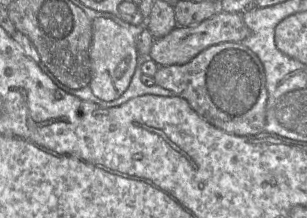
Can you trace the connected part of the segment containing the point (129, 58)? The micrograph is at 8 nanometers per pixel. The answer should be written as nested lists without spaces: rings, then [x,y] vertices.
[[[104,17],[95,18],[92,20],[92,29],[89,86],[96,97],[111,101],[128,89],[137,67],[139,53],[131,34],[113,20]]]

